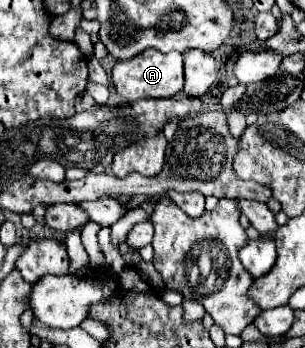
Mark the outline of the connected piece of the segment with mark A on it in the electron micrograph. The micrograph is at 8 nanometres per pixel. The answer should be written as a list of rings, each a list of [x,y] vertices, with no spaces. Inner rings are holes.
[[[146,49],[142,55],[134,59],[120,61],[112,69],[112,83],[116,93],[124,101],[138,101],[138,99],[164,99],[176,95],[184,85],[184,71],[182,71],[182,55],[178,51],[160,53],[154,49]]]

